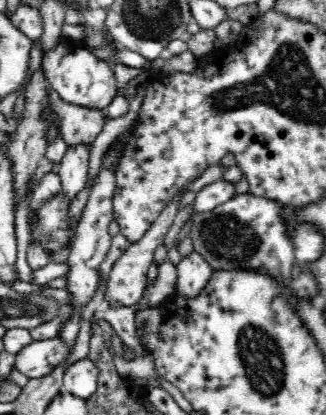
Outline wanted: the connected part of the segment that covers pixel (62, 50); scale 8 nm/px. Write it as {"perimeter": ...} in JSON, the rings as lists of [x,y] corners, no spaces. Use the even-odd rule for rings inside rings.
{"perimeter":[[[60,40],[52,50],[43,53],[40,68],[44,71],[51,89],[54,89],[66,102],[106,110],[112,100],[119,95],[120,83],[114,77],[114,68],[110,67],[106,61],[96,57],[82,44]]]}

